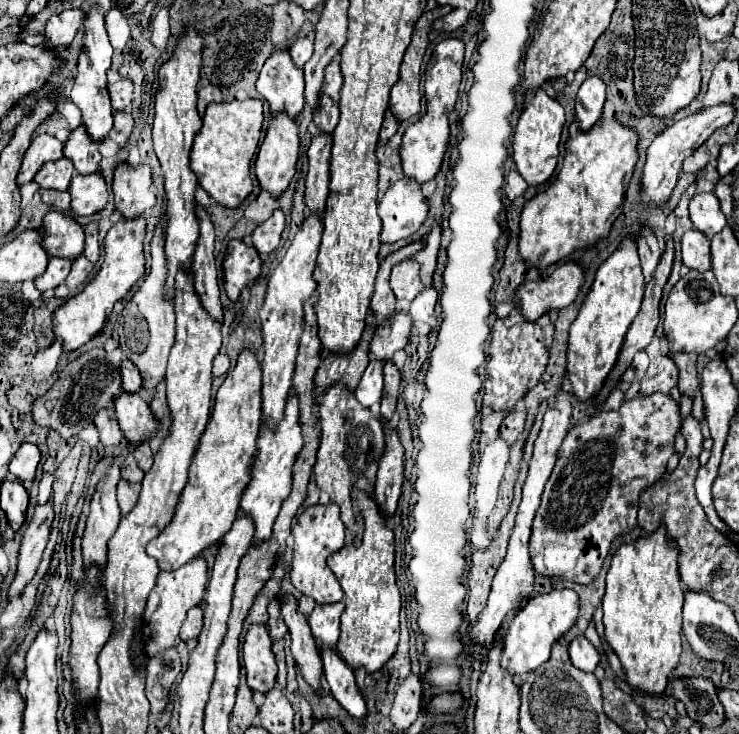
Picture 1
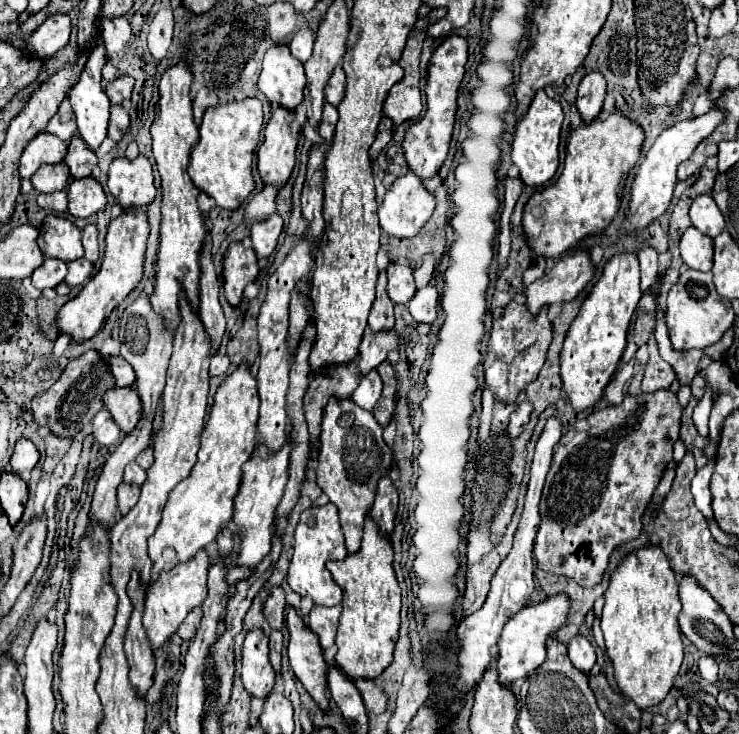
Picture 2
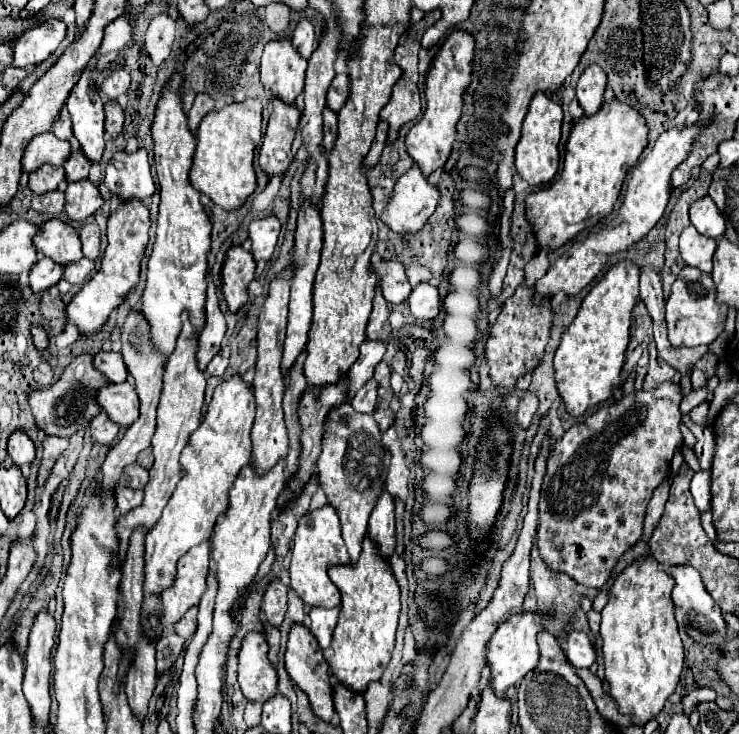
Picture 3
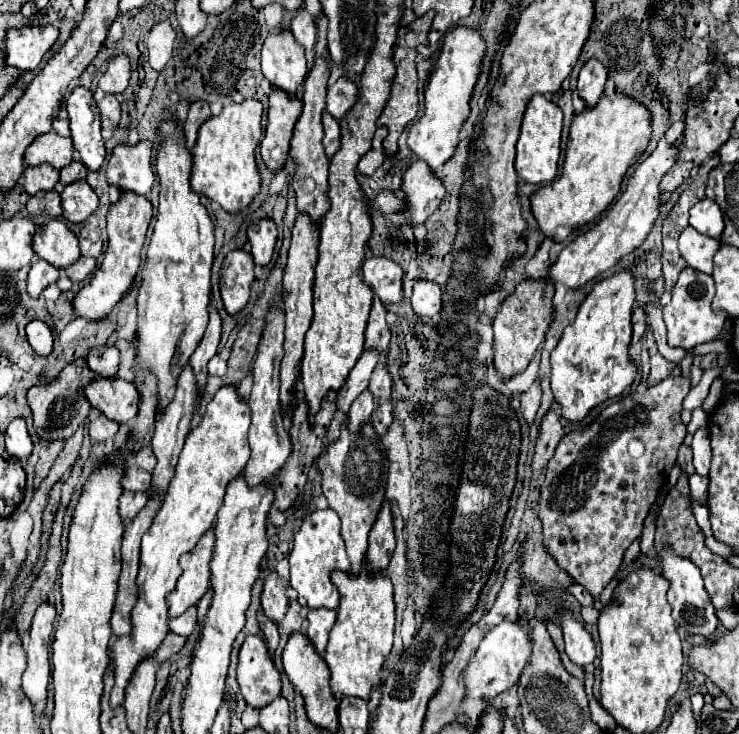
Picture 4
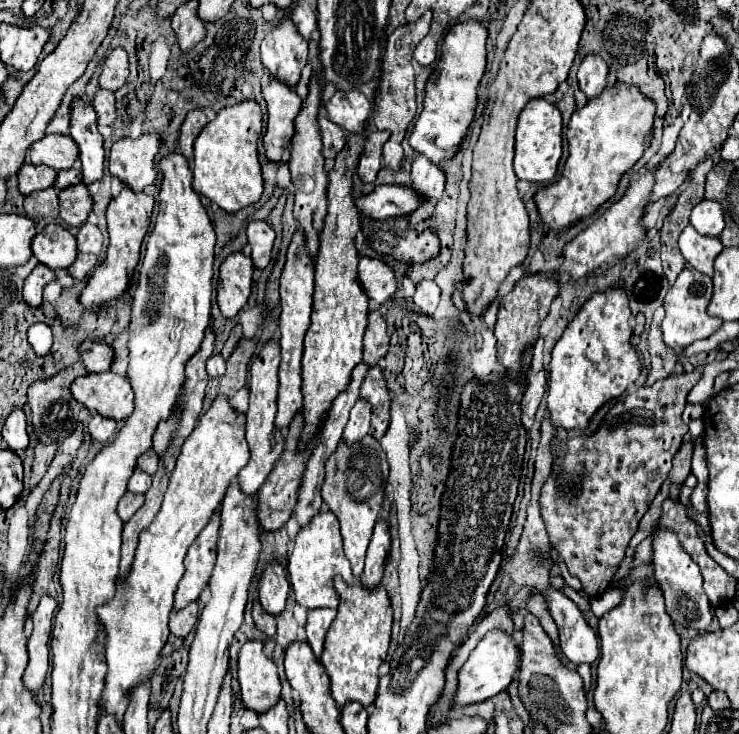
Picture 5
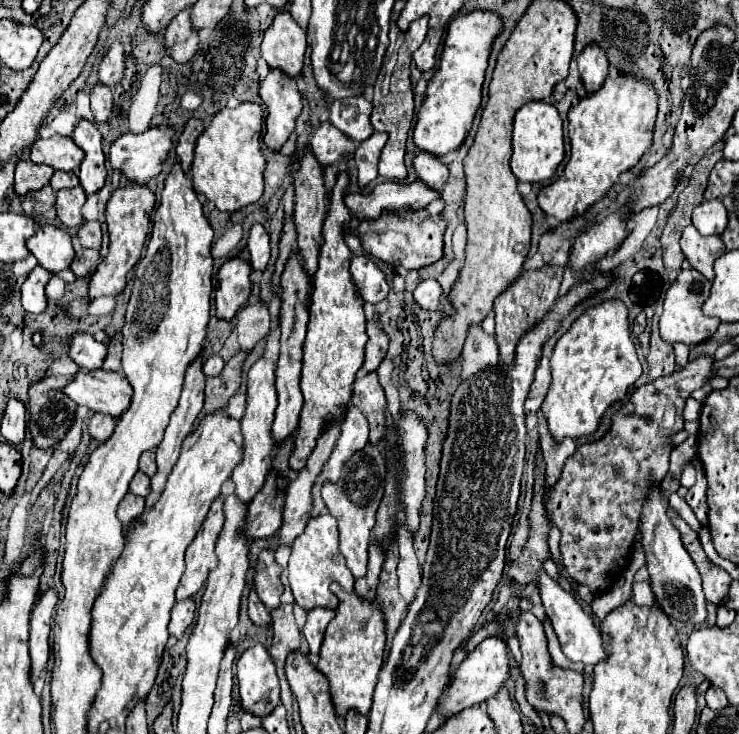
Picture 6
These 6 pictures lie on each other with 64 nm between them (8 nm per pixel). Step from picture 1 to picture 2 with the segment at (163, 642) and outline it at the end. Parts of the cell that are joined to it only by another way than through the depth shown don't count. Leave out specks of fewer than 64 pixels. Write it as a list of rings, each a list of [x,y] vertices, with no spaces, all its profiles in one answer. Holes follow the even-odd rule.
[[[200,550],[194,558],[188,562],[178,564],[170,572],[164,572],[146,592],[146,602],[144,602],[144,630],[146,636],[152,644],[152,650],[162,648],[178,630],[178,626],[184,622],[186,614],[204,602],[206,596],[206,578],[208,578],[208,568],[210,560],[206,550]]]

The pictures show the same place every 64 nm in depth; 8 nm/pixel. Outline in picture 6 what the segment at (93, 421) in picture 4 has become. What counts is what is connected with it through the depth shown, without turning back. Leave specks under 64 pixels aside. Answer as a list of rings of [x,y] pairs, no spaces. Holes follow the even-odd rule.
[[[94,414],[92,420],[90,420],[90,424],[88,424],[90,436],[92,436],[94,440],[98,440],[100,444],[106,442],[106,440],[112,436],[114,428],[116,428],[116,418],[106,416],[106,414]]]

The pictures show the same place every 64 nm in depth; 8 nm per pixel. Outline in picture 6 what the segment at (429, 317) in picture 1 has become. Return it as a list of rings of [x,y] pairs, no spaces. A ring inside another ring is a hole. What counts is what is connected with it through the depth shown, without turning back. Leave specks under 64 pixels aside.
[[[422,280],[418,288],[414,290],[414,302],[424,308],[424,310],[436,310],[438,308],[438,298],[442,294],[442,288],[436,280]]]

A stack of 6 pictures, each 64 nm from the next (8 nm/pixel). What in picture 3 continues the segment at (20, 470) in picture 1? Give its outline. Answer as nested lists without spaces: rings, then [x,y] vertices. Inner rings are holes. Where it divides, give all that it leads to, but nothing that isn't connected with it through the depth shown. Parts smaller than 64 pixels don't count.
[[[14,432],[10,436],[10,442],[8,442],[8,456],[12,458],[14,466],[26,466],[26,464],[32,464],[34,458],[36,458],[36,450],[34,450],[34,442],[24,434],[24,432]]]

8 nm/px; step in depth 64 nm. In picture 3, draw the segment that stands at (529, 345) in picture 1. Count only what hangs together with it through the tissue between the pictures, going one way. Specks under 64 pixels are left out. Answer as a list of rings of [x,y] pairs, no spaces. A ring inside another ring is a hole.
[[[526,284],[518,286],[514,296],[510,296],[504,302],[492,326],[492,334],[486,342],[486,362],[490,366],[488,372],[490,380],[496,386],[506,388],[508,392],[514,392],[518,378],[534,372],[540,360],[544,358],[544,348],[550,340],[550,326],[552,326],[552,312],[548,298],[544,298],[542,304],[532,304],[532,288],[528,288]]]

